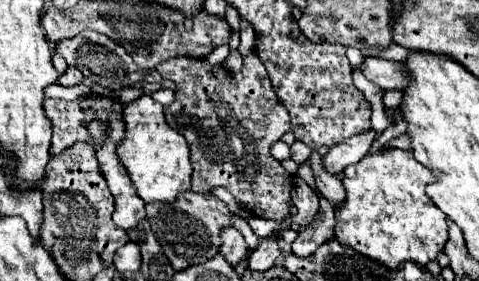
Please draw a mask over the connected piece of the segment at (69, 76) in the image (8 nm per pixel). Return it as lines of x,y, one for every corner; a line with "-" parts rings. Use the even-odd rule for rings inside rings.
68,67
60,77
58,77
58,83
64,85
64,87
72,87
72,85
78,85
82,81
82,73
76,69
76,67

